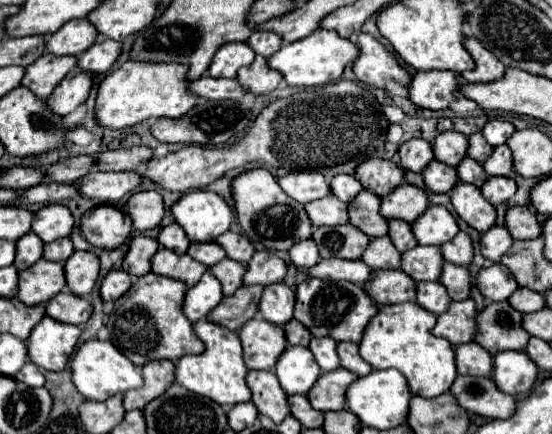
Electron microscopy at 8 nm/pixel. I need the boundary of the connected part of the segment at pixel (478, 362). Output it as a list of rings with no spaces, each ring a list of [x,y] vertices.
[[[467,343],[457,347],[457,369],[459,375],[481,375],[487,377],[493,373],[493,355],[477,343]]]

